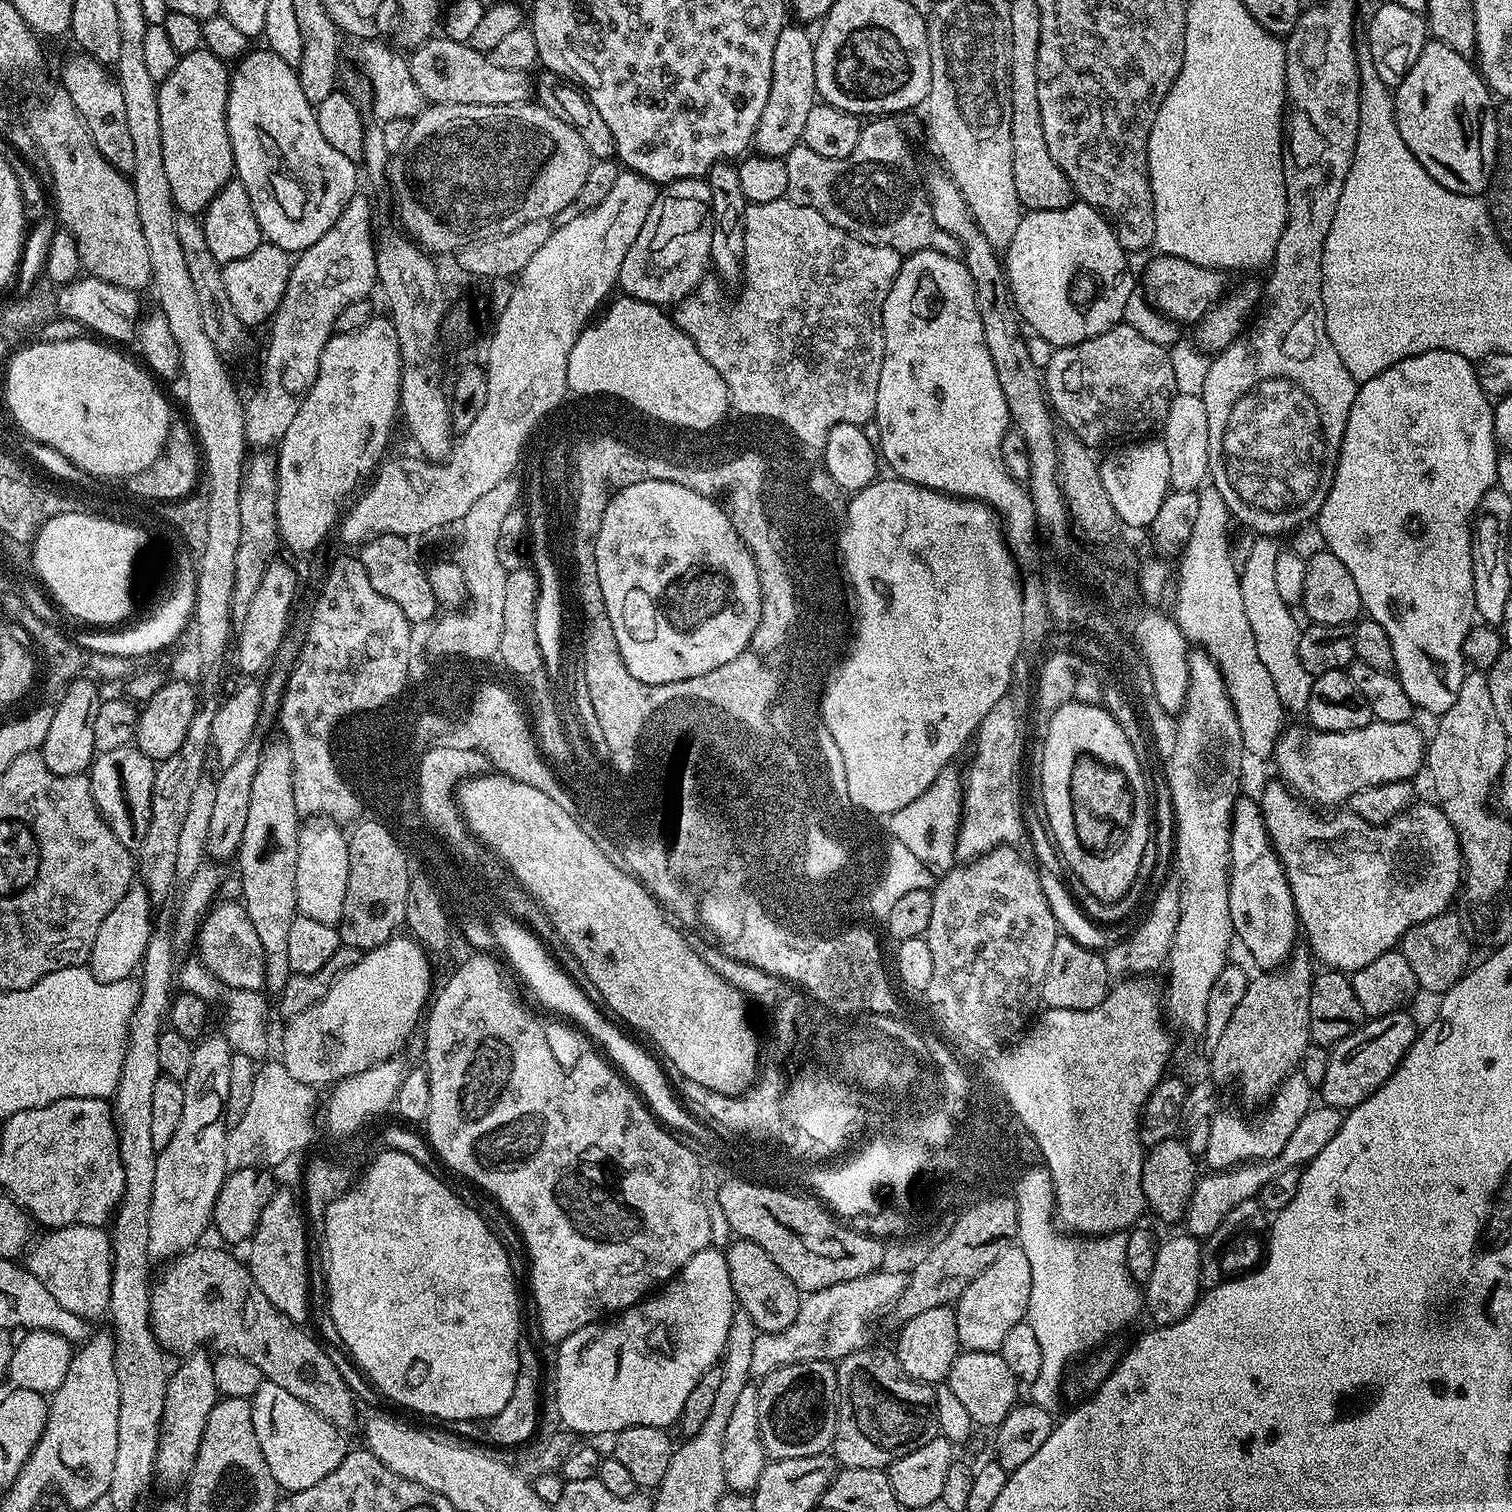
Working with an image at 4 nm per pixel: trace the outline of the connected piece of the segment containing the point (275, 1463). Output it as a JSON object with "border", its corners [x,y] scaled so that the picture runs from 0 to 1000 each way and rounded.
{"border":[[[175,913],[165,925],[168,948],[171,948],[173,964],[176,964],[176,970],[179,970],[183,985],[188,987],[203,985],[204,983],[213,980],[213,978],[226,967],[229,960],[228,948],[202,930],[202,927],[194,925],[192,919],[187,919],[187,917]]]}

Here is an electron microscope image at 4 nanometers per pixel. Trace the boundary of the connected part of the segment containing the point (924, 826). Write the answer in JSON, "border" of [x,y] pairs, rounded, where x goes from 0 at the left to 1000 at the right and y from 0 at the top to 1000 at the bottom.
{"border":[[[628,507],[615,517],[615,520],[604,530],[599,530],[589,541],[589,550],[617,578],[624,578],[633,571],[632,553],[635,551],[635,541],[638,538],[638,517],[636,511]]]}

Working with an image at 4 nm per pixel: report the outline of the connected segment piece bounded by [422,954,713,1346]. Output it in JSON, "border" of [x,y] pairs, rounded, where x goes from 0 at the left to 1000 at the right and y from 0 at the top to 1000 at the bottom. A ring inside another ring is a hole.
{"border":[[[313,631],[310,634],[309,638],[307,638],[304,643],[302,644],[301,647],[296,649],[293,653],[294,654],[292,654],[291,657],[290,657],[290,655],[288,657],[287,661],[285,662],[284,666],[282,669],[282,677],[280,678],[280,680],[281,680],[280,702],[279,702],[279,706],[280,708],[283,710],[284,720],[284,734],[282,739],[282,744],[283,743],[282,753],[286,763],[288,763],[296,772],[297,770],[303,777],[308,778],[310,780],[313,780],[317,786],[321,786],[321,787],[331,796],[331,800],[341,809],[341,812],[344,814],[344,817],[347,819],[347,824],[349,825],[349,833],[352,835],[352,857],[354,859],[354,870],[357,872],[357,884],[361,888],[365,889],[364,890],[369,890],[374,885],[377,885],[377,882],[385,880],[385,877],[399,874],[400,872],[404,871],[405,869],[409,868],[413,865],[417,865],[418,863],[423,862],[424,860],[427,859],[427,858],[433,853],[431,852],[433,849],[437,851],[444,847],[448,841],[450,841],[451,839],[452,839],[454,835],[456,835],[456,832],[459,832],[459,829],[462,829],[465,825],[469,825],[469,823],[472,822],[471,804],[468,802],[468,795],[466,794],[466,780],[463,778],[463,770],[460,768],[460,763],[458,763],[451,755],[446,754],[446,752],[447,751],[429,735],[428,730],[425,729],[423,725],[419,722],[415,714],[395,695],[392,688],[390,688],[389,685],[384,684],[380,679],[376,679],[372,674],[366,673],[362,671],[356,672],[356,670],[351,669],[351,668],[344,662],[343,657],[336,651],[336,648],[333,646],[333,643],[331,641],[331,638],[327,633]]]}

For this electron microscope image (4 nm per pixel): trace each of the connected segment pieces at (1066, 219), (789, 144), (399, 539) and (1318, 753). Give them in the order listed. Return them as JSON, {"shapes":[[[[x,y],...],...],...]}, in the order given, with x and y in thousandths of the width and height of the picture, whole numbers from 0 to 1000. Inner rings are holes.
{"shapes":[[[[710,134],[706,138],[692,138],[688,140],[678,140],[673,147],[673,152],[671,152],[671,157],[668,157],[668,163],[666,167],[663,167],[663,174],[664,181],[667,184],[667,192],[669,196],[669,200],[672,202],[672,208],[678,215],[680,214],[683,220],[692,224],[692,226],[696,228],[696,231],[707,230],[713,226],[718,226],[731,218],[734,218],[737,214],[741,214],[743,210],[743,206],[746,201],[749,200],[749,196],[749,180],[746,178],[747,167],[739,160],[737,150],[726,138],[722,138],[716,134]]],[[[520,17],[515,22],[515,28],[512,30],[512,41],[511,42],[511,56],[507,65],[507,73],[504,73],[504,78],[500,84],[499,98],[503,103],[519,104],[521,100],[530,95],[533,86],[533,78],[536,75],[540,65],[540,47],[538,46],[538,36],[540,30],[538,24],[534,24],[534,18]]],[[[261,353],[247,354],[246,356],[237,360],[237,370],[242,376],[242,380],[245,382],[247,390],[250,390],[253,396],[263,401],[263,403],[266,403],[266,406],[269,406],[269,409],[273,413],[277,414],[280,410],[285,411],[289,407],[290,400],[287,390],[283,384],[281,374],[280,372],[278,374],[277,369],[270,363],[270,360],[271,358],[267,354]]],[[[908,476],[903,481],[892,484],[868,483],[860,495],[859,483],[854,481],[847,484],[844,492],[843,503],[847,510],[846,515],[853,520],[856,526],[868,532],[888,532],[902,521],[933,517],[943,503],[943,487],[934,478]]]]}

